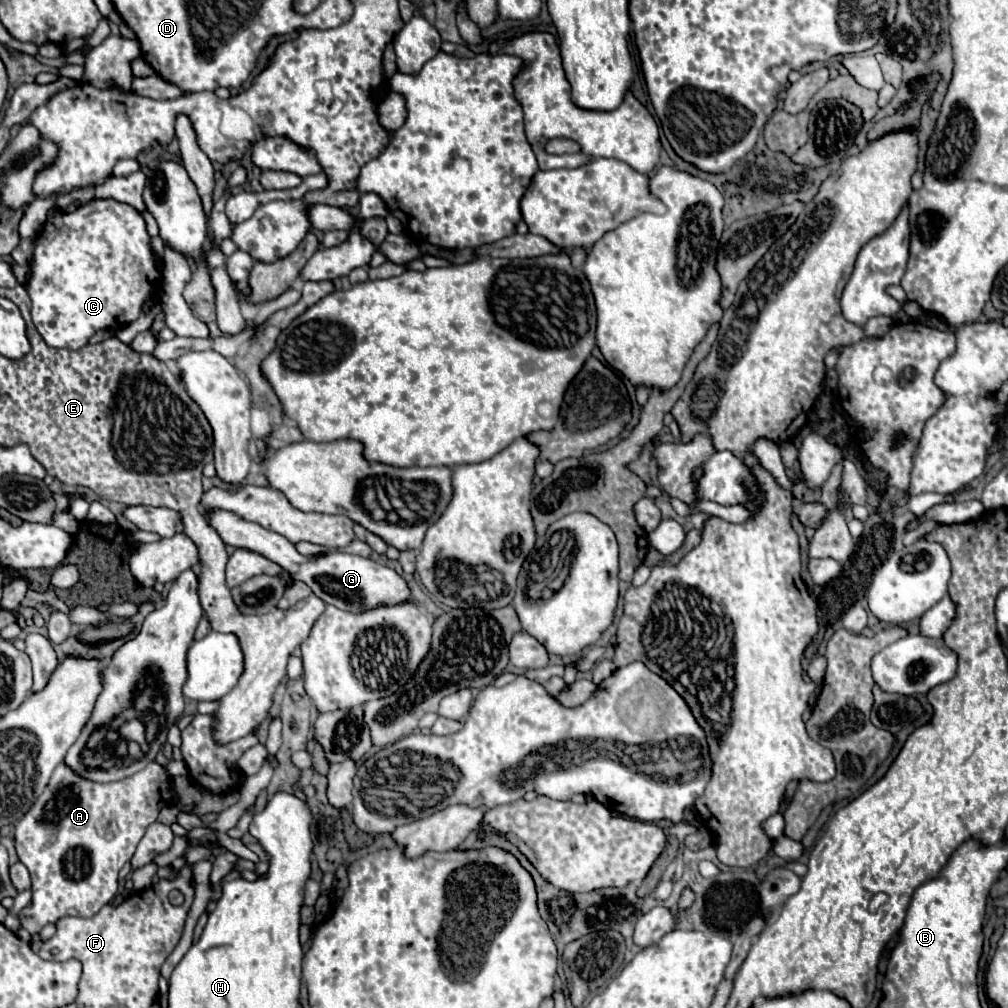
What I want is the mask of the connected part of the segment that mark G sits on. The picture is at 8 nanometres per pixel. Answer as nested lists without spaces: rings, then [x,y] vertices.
[[[207,510],[205,518],[209,522],[209,526],[213,530],[217,530],[217,534],[221,536],[221,540],[233,548],[247,548],[253,552],[259,552],[267,558],[271,558],[273,562],[279,562],[279,566],[283,566],[291,578],[305,582],[315,596],[319,596],[325,604],[337,606],[339,610],[345,612],[365,612],[371,608],[379,608],[379,606],[395,606],[395,604],[403,604],[403,602],[417,602],[411,588],[407,586],[405,578],[401,574],[397,574],[395,570],[377,564],[371,558],[363,558],[363,556],[353,556],[353,554],[345,554],[345,552],[329,552],[323,556],[303,556],[295,550],[295,544],[291,544],[287,538],[283,538],[277,532],[265,530],[263,526],[255,524],[255,522],[247,522],[245,518],[229,512],[229,510]]]

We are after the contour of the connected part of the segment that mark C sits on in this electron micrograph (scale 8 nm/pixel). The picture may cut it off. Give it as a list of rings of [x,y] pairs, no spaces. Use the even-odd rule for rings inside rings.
[[[95,198],[73,212],[51,208],[47,212],[45,230],[33,252],[31,276],[27,282],[33,324],[49,346],[79,350],[97,330],[119,330],[137,320],[143,304],[157,298],[161,280],[161,264],[151,248],[145,220],[133,206],[113,198]]]

